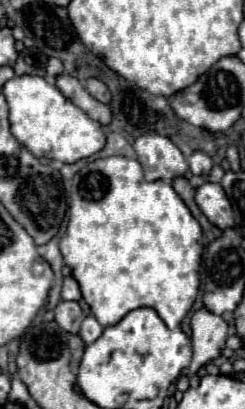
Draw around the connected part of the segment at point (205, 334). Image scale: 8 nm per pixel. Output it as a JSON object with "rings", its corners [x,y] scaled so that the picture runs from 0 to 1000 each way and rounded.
{"rings":[[[816,753],[784,773],[784,890],[776,910],[800,914],[841,885],[882,880],[922,841],[931,826],[931,792],[906,773],[865,768],[849,753]]]}

